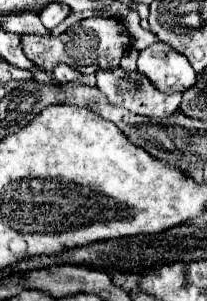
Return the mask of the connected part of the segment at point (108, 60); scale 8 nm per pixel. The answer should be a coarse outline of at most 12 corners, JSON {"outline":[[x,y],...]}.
{"outline":[[91,16],[61,36],[21,36],[45,72],[113,70],[131,46],[119,18]]}

